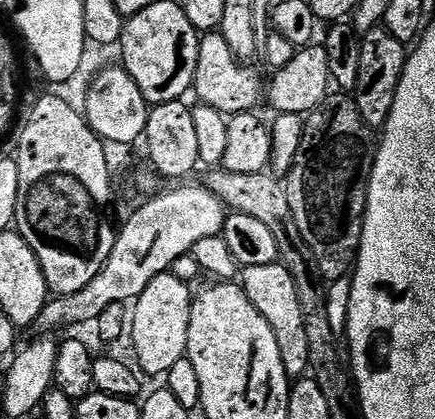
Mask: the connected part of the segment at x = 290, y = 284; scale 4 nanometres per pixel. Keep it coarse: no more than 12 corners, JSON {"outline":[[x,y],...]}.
{"outline":[[280,261],[243,266],[242,292],[291,380],[310,371],[296,281]]}

